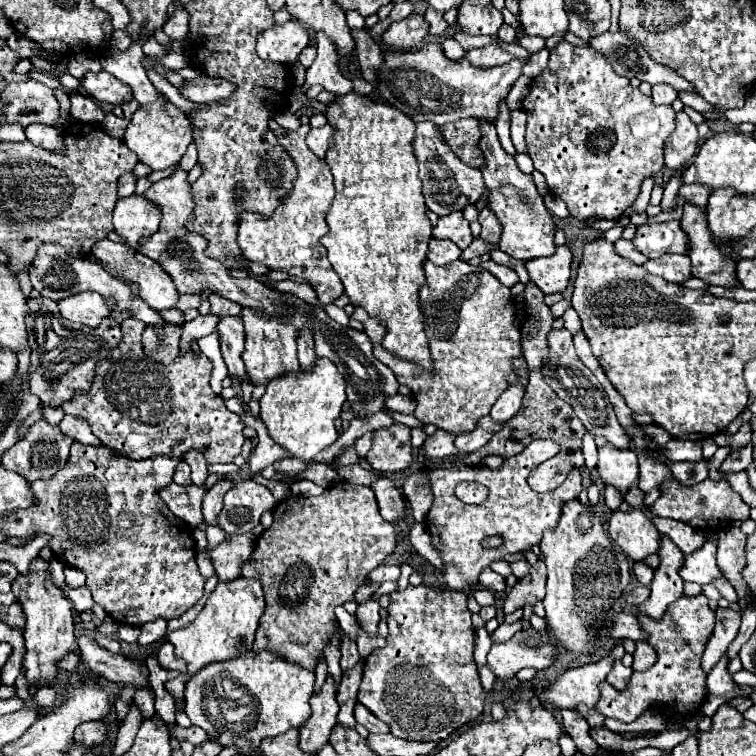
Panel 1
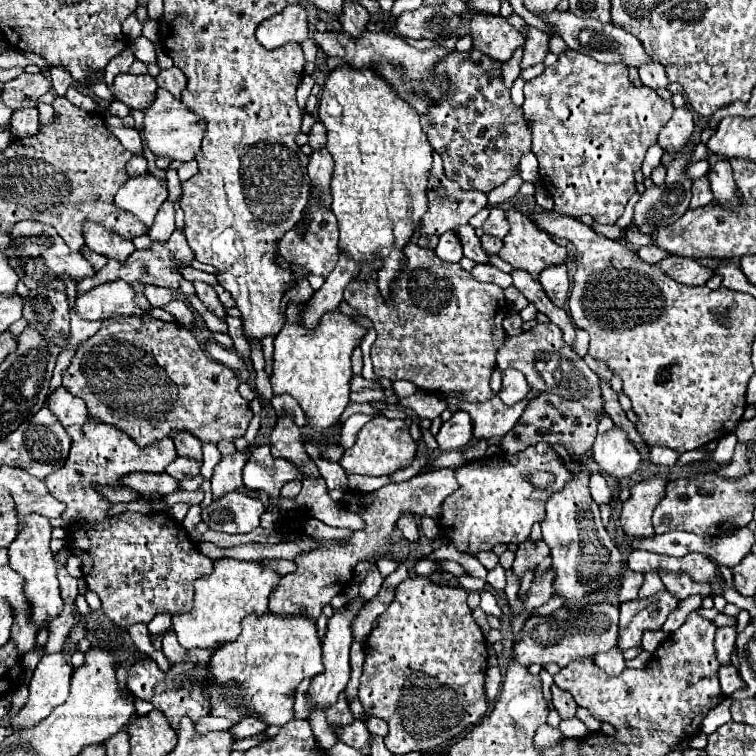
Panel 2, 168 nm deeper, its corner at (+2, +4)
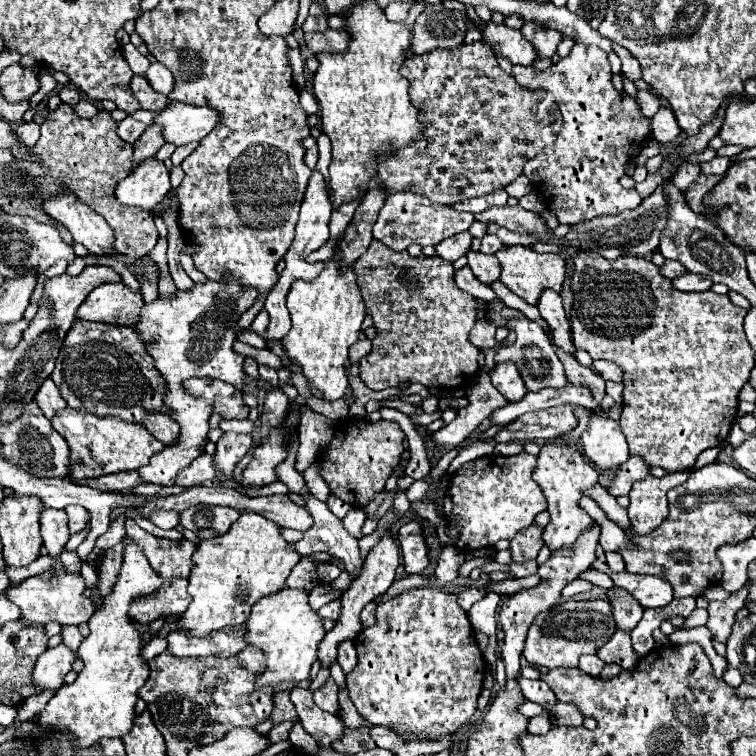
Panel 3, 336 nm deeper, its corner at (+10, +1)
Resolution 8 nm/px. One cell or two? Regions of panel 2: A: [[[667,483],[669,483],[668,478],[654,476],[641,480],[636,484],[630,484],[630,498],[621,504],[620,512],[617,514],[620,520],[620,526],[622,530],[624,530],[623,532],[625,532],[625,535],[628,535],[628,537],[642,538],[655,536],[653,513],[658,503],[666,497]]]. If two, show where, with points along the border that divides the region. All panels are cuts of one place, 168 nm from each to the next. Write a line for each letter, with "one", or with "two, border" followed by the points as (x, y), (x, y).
A: one

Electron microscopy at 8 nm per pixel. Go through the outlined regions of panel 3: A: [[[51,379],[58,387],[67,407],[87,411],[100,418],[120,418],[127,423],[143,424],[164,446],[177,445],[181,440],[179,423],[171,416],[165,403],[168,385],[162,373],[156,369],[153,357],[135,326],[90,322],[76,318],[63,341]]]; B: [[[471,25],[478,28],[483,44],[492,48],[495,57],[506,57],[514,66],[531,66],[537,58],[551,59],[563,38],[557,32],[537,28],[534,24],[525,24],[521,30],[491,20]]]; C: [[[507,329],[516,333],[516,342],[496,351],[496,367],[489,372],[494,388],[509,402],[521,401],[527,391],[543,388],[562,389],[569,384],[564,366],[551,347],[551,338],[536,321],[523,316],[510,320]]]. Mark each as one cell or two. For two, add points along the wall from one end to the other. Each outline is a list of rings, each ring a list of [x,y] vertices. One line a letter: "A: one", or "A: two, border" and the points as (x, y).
A: two, border (170, 416), (167, 413), (154, 412), (149, 414), (142, 421), (143, 423)
B: two, border (521, 30), (521, 34), (530, 44), (537, 57)
C: two, border (496, 364), (510, 361), (516, 367), (527, 390)

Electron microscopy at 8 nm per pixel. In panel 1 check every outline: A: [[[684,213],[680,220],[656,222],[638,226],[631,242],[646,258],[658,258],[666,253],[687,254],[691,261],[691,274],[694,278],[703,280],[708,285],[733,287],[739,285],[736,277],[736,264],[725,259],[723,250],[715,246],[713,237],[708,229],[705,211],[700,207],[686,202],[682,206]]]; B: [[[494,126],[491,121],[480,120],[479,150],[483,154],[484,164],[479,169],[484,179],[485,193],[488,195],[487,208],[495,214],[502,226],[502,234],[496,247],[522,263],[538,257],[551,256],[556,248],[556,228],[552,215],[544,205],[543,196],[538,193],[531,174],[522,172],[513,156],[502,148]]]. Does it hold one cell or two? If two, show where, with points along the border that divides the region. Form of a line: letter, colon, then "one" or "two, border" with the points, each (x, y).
A: two, border (679, 220), (679, 226), (687, 238), (687, 253)
B: one

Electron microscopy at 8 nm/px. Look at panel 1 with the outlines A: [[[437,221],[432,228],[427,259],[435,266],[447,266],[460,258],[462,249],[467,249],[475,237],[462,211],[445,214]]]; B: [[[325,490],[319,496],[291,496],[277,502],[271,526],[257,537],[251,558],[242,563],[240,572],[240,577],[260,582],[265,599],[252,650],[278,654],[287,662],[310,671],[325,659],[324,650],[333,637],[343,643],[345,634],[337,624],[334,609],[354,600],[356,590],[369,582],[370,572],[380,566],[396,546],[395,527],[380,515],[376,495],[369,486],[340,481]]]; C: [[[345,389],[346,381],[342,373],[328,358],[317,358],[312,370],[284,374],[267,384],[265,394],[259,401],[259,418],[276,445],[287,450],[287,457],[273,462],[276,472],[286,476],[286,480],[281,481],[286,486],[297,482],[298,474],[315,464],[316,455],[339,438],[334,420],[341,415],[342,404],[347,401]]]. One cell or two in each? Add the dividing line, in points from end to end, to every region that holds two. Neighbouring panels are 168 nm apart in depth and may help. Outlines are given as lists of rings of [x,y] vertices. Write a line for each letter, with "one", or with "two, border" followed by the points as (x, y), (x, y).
A: two, border (433, 237), (453, 241), (461, 249)
B: one
C: one

